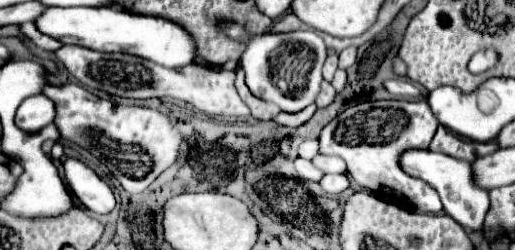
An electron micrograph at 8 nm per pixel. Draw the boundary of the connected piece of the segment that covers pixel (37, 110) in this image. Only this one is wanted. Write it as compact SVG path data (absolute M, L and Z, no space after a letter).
M32 95L22 101L16 113L16 123L22 131L36 133L42 127L50 125L54 121L54 115L54 103L46 95Z

